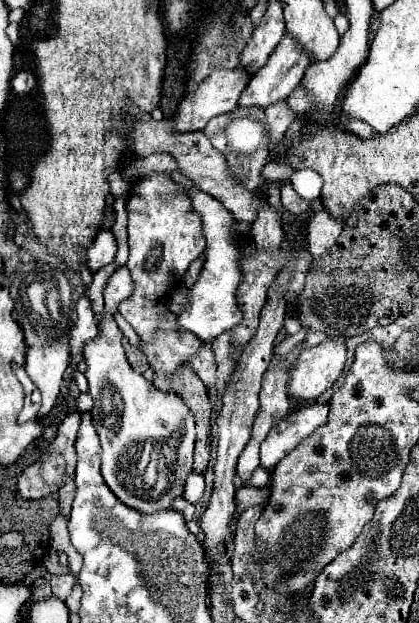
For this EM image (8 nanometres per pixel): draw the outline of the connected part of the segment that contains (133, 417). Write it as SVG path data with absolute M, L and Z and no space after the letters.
M119 266L107 280L103 296L105 296L105 318L101 322L101 336L93 338L85 346L85 362L87 362L87 380L89 380L89 394L93 396L93 426L101 438L101 472L111 488L111 492L129 508L137 512L157 512L157 510L169 510L173 504L173 498L179 498L183 494L183 486L187 480L187 474L193 466L193 442L195 442L195 420L185 406L185 402L171 392L157 390L151 382L145 380L143 374L137 374L127 358L125 350L121 346L121 330L117 328L113 320L113 312L117 306L129 298L133 292L133 280L127 270L127 266Z

